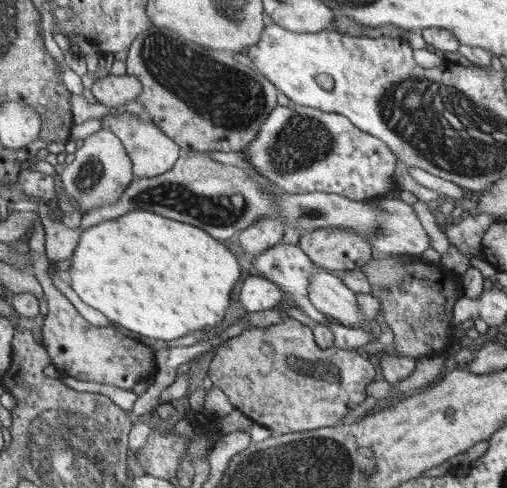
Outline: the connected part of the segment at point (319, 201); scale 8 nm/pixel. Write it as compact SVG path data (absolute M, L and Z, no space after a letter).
M186 150L169 172L153 178L135 178L115 204L103 205L84 214L79 228L67 228L62 222L53 222L48 218L48 212L40 209L37 213L45 231L48 260L57 262L71 259L85 230L139 210L194 225L215 240L224 242L228 242L237 231L253 227L263 217L273 217L273 220L281 217L285 224L299 228L303 234L321 228L353 230L371 242L377 255L421 256L424 251L431 249L431 240L423 230L419 217L413 212L414 208L400 198L385 198L378 206L374 206L368 201L354 201L335 193L279 193L253 181L242 168L221 164L201 151Z

